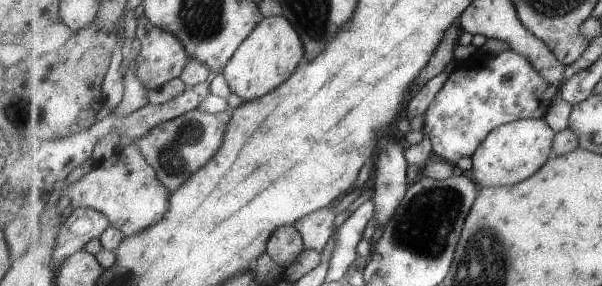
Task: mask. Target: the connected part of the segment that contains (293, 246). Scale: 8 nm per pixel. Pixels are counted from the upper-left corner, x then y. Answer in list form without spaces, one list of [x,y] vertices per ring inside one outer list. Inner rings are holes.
[[[292,224],[274,231],[268,241],[267,253],[282,269],[287,269],[305,248],[301,232]]]

